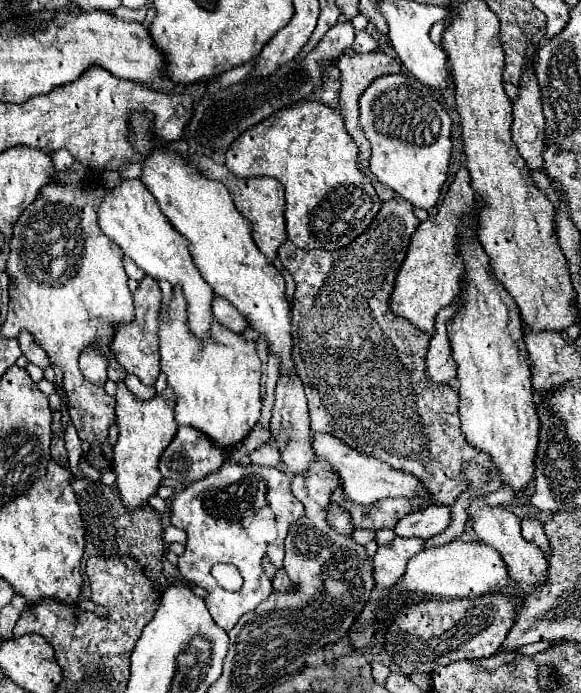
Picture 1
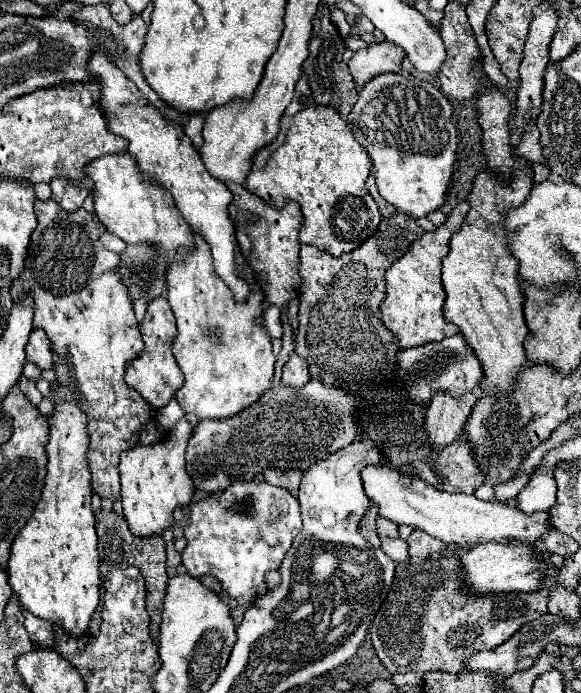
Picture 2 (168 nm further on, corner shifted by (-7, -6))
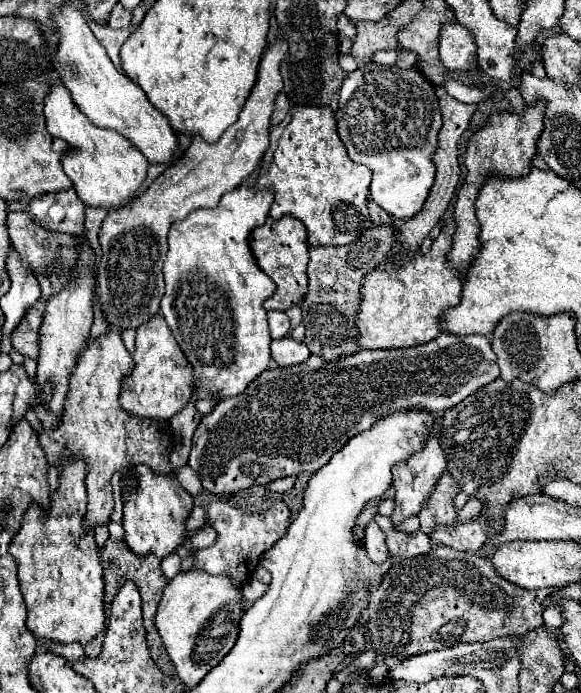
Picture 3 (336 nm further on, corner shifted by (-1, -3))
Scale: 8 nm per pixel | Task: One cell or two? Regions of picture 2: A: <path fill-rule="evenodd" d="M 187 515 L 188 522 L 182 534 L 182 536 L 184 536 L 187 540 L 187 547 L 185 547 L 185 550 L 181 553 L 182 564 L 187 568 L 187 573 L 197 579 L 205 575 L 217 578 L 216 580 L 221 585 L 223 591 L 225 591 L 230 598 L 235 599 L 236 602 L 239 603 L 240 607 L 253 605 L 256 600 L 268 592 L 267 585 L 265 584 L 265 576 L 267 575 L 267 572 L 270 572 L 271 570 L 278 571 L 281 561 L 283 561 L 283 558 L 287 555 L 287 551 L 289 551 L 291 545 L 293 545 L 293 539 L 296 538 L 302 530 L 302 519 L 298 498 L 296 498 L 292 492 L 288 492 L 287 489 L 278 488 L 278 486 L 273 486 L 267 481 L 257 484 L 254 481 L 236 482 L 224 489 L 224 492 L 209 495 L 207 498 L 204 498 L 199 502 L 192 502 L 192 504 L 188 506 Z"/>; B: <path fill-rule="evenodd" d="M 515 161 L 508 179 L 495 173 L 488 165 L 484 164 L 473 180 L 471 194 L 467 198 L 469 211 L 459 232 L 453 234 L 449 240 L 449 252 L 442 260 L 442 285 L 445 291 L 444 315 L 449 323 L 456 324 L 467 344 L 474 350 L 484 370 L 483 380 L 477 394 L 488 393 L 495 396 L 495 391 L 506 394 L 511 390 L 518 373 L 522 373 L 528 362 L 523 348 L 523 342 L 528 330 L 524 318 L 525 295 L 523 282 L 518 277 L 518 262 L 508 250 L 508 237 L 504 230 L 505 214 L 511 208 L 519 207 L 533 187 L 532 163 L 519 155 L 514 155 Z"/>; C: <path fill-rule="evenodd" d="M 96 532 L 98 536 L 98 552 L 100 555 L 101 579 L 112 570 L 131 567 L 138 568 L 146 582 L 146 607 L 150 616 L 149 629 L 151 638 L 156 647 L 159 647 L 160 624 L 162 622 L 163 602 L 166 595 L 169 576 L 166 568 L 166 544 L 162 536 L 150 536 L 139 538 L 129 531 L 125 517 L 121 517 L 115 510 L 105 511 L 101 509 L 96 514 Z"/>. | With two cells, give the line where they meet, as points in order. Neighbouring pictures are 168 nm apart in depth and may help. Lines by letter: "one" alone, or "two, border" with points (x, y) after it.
A: one
B: one
C: one

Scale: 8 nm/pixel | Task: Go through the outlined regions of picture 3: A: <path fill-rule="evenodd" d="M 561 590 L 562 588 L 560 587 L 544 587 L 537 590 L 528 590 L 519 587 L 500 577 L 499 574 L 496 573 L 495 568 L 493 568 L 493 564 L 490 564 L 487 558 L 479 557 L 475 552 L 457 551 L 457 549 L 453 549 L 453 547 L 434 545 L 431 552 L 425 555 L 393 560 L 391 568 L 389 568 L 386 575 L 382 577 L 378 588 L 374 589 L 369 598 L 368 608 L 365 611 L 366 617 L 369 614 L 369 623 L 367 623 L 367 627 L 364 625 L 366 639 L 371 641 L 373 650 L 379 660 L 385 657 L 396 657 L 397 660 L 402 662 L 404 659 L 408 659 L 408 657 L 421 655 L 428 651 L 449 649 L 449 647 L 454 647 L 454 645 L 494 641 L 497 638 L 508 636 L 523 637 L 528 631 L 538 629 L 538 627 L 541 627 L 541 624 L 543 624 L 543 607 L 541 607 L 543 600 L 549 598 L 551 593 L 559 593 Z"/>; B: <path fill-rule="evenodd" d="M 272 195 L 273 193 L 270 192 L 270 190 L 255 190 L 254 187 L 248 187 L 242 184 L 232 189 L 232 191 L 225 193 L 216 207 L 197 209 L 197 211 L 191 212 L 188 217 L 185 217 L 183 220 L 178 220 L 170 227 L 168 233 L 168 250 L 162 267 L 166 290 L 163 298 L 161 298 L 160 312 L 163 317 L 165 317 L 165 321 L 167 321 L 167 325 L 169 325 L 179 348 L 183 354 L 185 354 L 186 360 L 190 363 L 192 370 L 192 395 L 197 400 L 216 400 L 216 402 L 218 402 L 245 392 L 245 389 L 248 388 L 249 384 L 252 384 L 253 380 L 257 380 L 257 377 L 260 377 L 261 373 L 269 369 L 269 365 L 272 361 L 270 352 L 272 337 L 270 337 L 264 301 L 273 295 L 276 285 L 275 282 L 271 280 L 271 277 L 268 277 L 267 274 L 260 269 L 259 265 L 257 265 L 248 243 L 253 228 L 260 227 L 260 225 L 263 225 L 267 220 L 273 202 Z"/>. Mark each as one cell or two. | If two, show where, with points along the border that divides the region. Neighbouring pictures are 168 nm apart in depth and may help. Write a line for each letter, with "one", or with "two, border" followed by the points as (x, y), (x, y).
A: one
B: one

